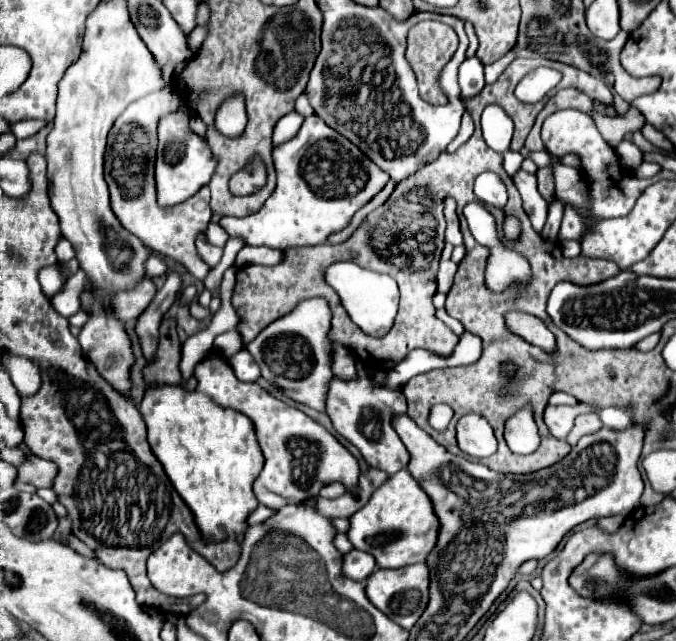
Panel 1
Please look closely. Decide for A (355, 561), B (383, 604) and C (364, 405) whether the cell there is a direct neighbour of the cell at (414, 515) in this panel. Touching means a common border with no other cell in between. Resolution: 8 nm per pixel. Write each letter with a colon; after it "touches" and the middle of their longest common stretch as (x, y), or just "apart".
A: touches (368, 553)
B: touches (401, 566)
C: touches (398, 471)

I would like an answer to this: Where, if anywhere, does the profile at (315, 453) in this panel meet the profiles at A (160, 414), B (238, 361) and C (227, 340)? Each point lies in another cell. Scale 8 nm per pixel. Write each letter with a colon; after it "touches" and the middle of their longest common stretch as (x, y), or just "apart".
A: touches (255, 433)
B: touches (236, 375)
C: touches (219, 353)

